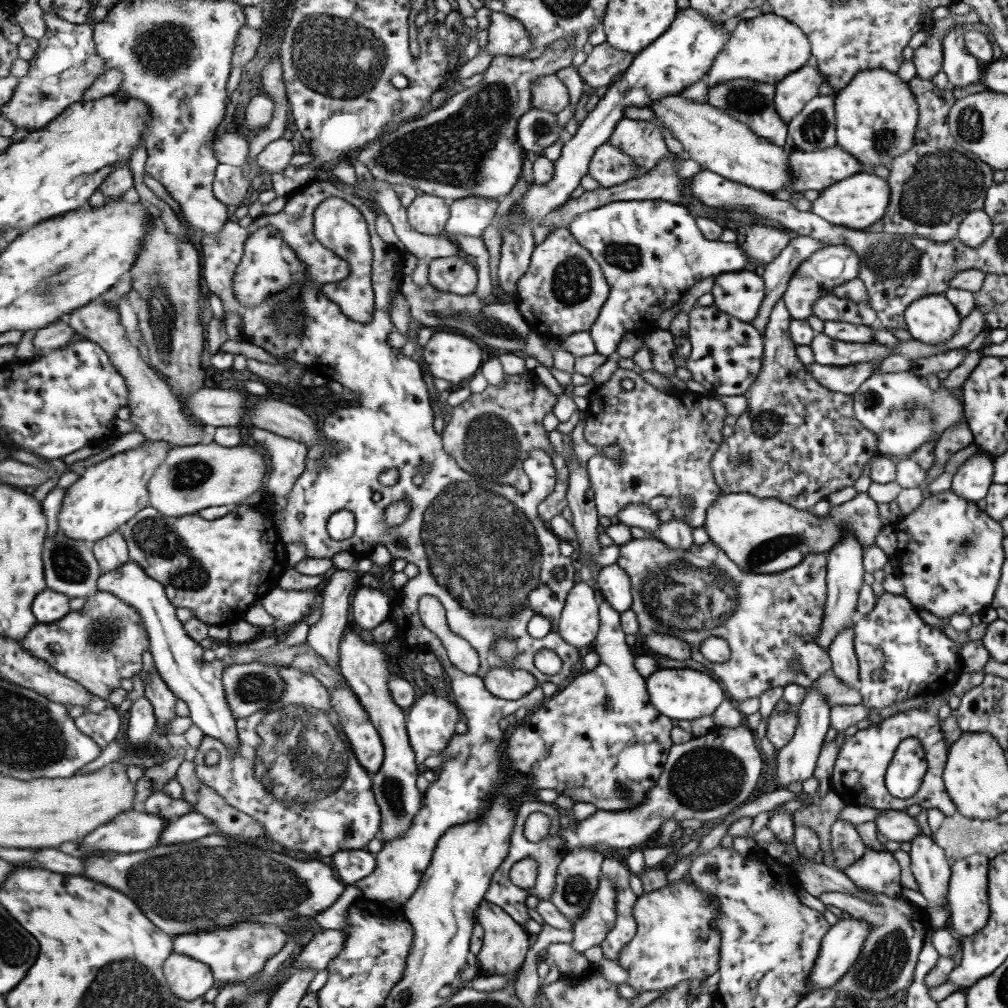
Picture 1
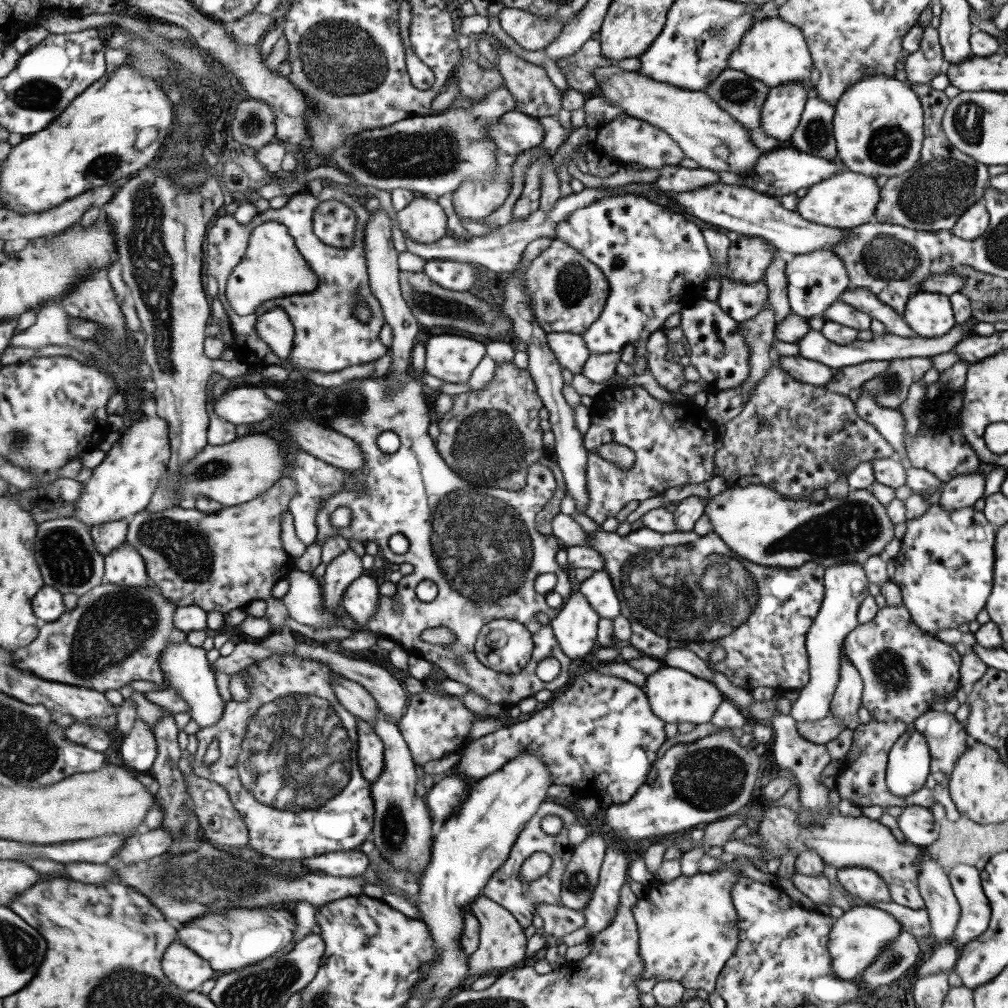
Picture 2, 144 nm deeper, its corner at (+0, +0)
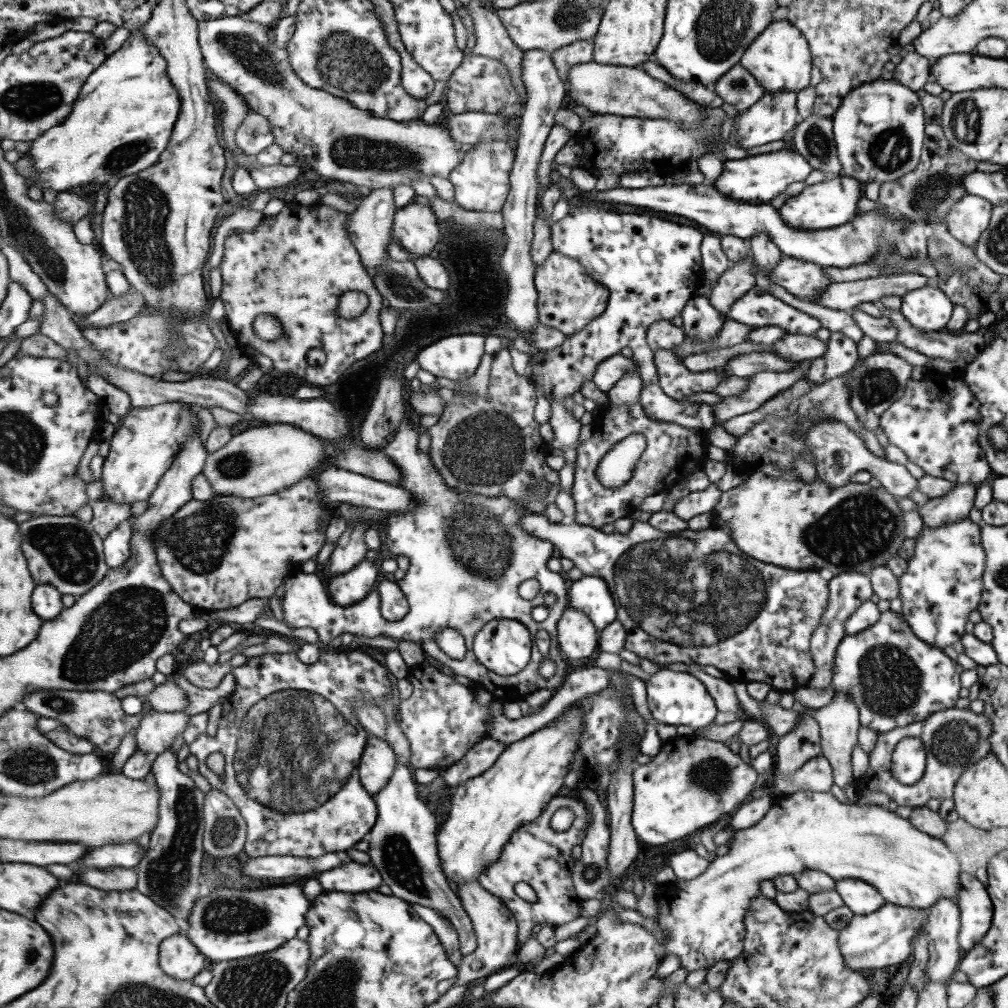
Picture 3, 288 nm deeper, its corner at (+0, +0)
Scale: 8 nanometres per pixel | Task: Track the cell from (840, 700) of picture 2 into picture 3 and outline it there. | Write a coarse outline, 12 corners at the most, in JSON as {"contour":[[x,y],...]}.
{"contour":[[835,692],[831,704],[809,710],[819,724],[821,754],[833,784],[853,782],[859,712]]}

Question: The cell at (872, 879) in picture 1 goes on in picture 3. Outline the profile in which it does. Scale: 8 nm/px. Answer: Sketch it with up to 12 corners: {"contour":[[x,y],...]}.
{"contour":[[837,880],[835,892],[853,914],[885,904],[863,880]]}

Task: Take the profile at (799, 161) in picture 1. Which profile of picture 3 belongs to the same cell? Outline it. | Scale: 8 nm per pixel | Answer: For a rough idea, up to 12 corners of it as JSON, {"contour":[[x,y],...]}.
{"contour":[[793,148],[725,160],[713,186],[769,204],[811,164]]}

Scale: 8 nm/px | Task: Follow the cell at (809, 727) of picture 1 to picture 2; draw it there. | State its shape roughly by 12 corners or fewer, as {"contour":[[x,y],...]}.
{"contour":[[863,566],[825,568],[805,634],[809,682],[795,722],[829,716],[843,640],[869,596]]}

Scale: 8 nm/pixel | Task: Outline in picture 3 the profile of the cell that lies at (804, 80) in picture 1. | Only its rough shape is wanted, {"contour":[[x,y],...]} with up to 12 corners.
{"contour":[[763,94],[737,112],[737,142],[783,140],[797,126],[797,94]]}

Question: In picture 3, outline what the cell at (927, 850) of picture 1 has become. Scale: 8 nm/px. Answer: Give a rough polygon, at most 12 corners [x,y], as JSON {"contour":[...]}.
{"contour":[[941,898],[929,908],[927,978],[947,984],[963,958],[961,912]]}

